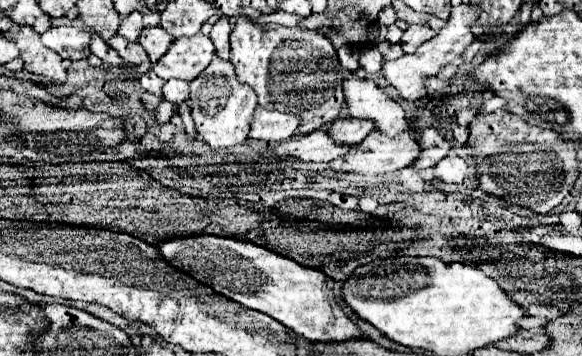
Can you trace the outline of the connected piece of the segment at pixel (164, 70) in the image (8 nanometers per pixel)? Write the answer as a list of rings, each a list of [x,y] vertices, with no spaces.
[[[205,35],[175,39],[169,51],[153,65],[153,71],[163,81],[169,81],[173,77],[191,81],[201,71],[205,71],[213,55],[215,55],[215,45]]]

